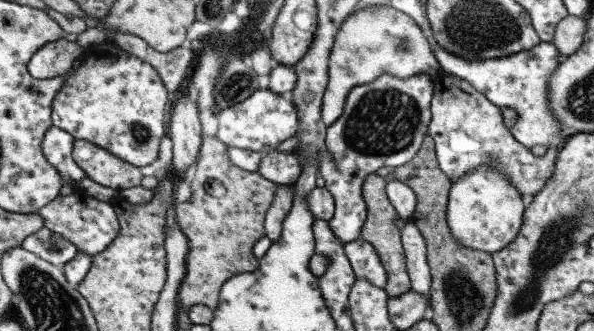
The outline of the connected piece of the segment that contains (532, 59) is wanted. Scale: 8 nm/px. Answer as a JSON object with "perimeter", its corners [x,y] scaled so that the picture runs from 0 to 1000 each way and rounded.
{"perimeter":[[[726,118],[729,172],[742,202],[742,215],[763,224],[781,239],[800,275],[811,281],[830,317],[842,329],[855,323],[869,341],[865,381],[857,402],[880,444],[894,447],[897,438],[918,438],[939,456],[949,438],[951,387],[939,369],[923,320],[923,239],[939,199],[939,148],[928,127],[907,127],[887,154],[874,154],[854,172],[816,181],[783,181],[756,166],[736,127]]]}

